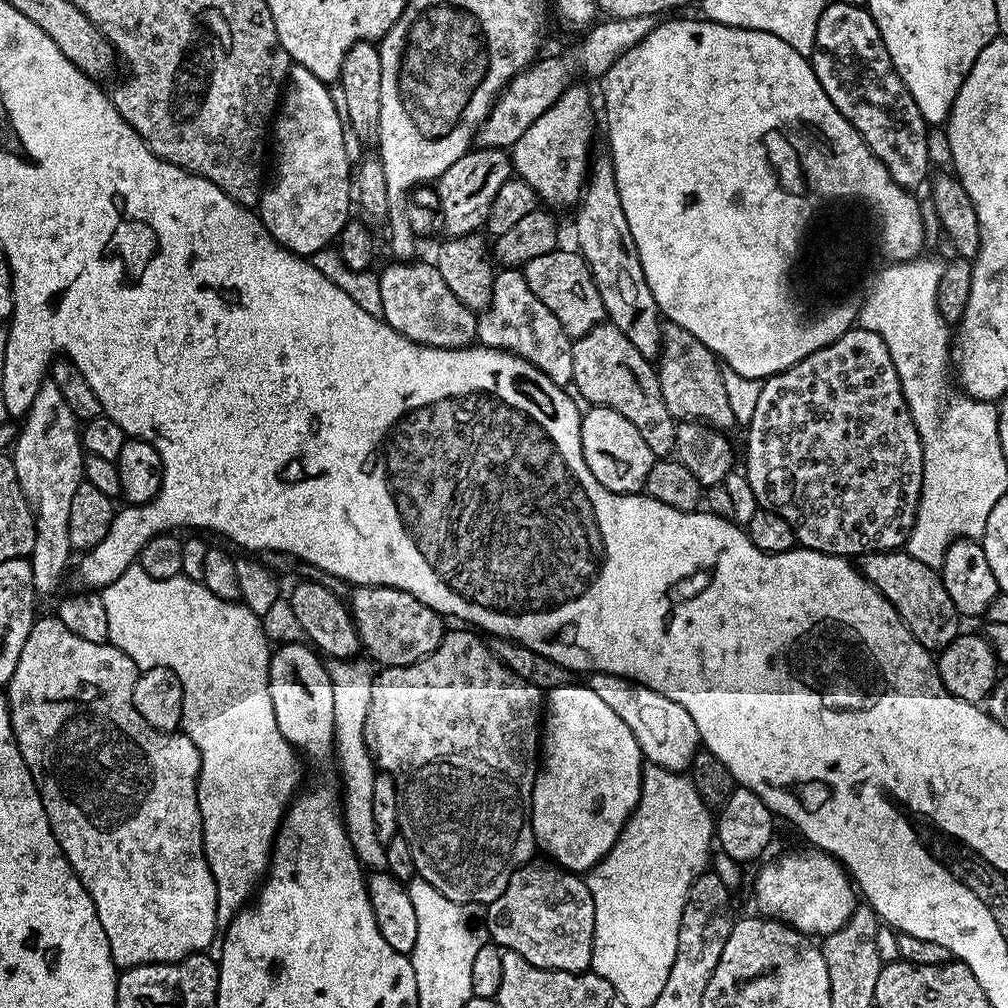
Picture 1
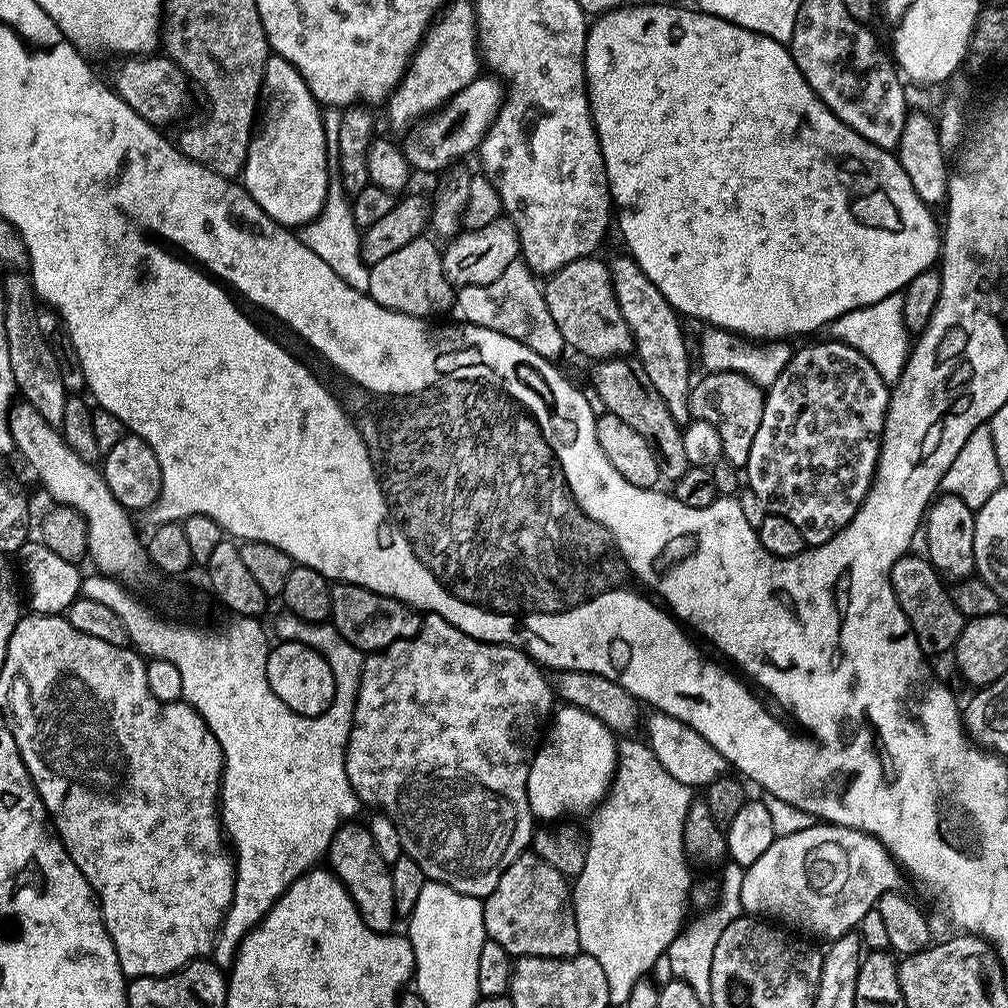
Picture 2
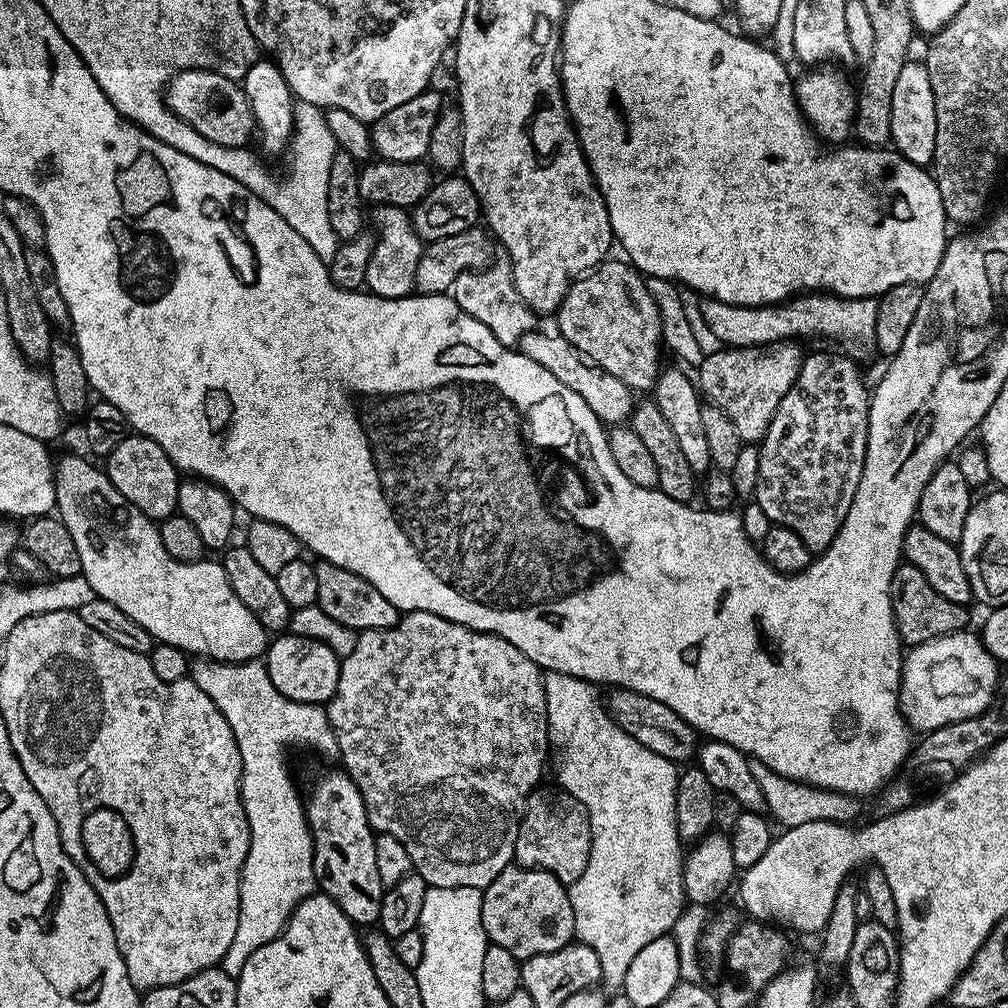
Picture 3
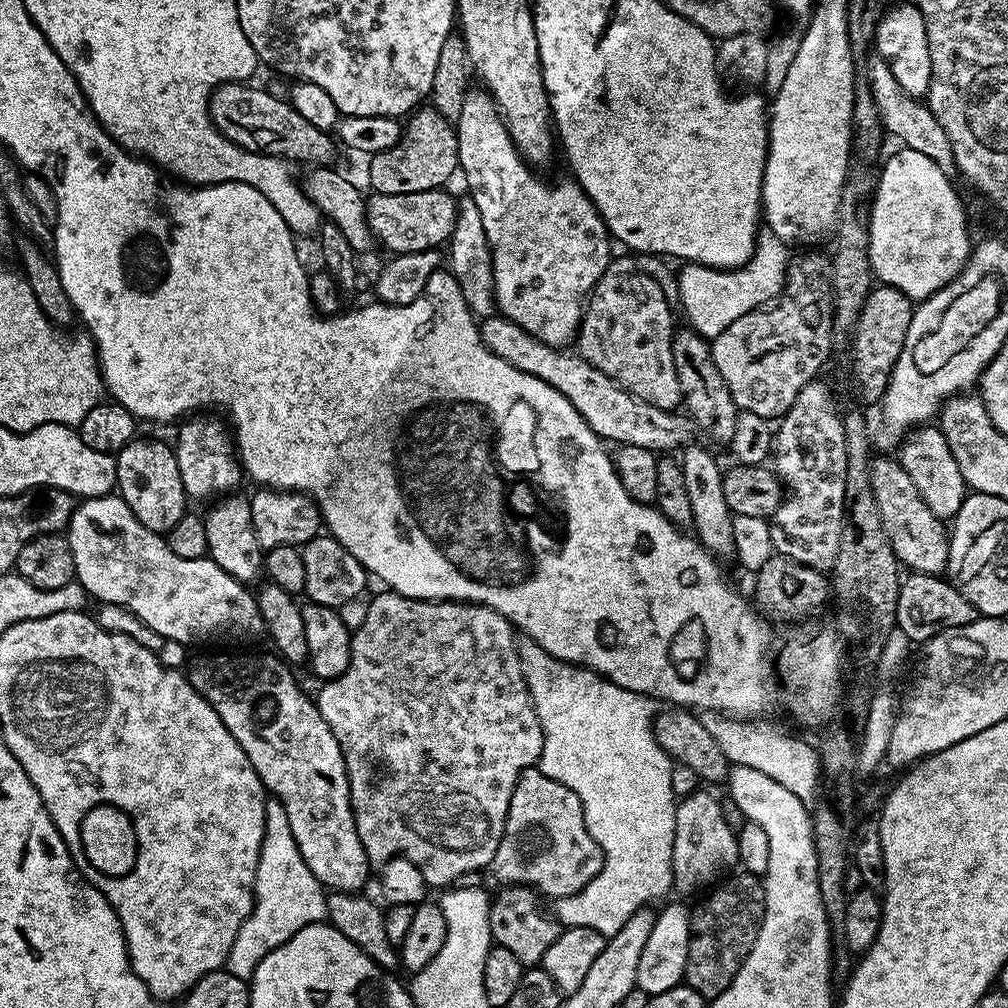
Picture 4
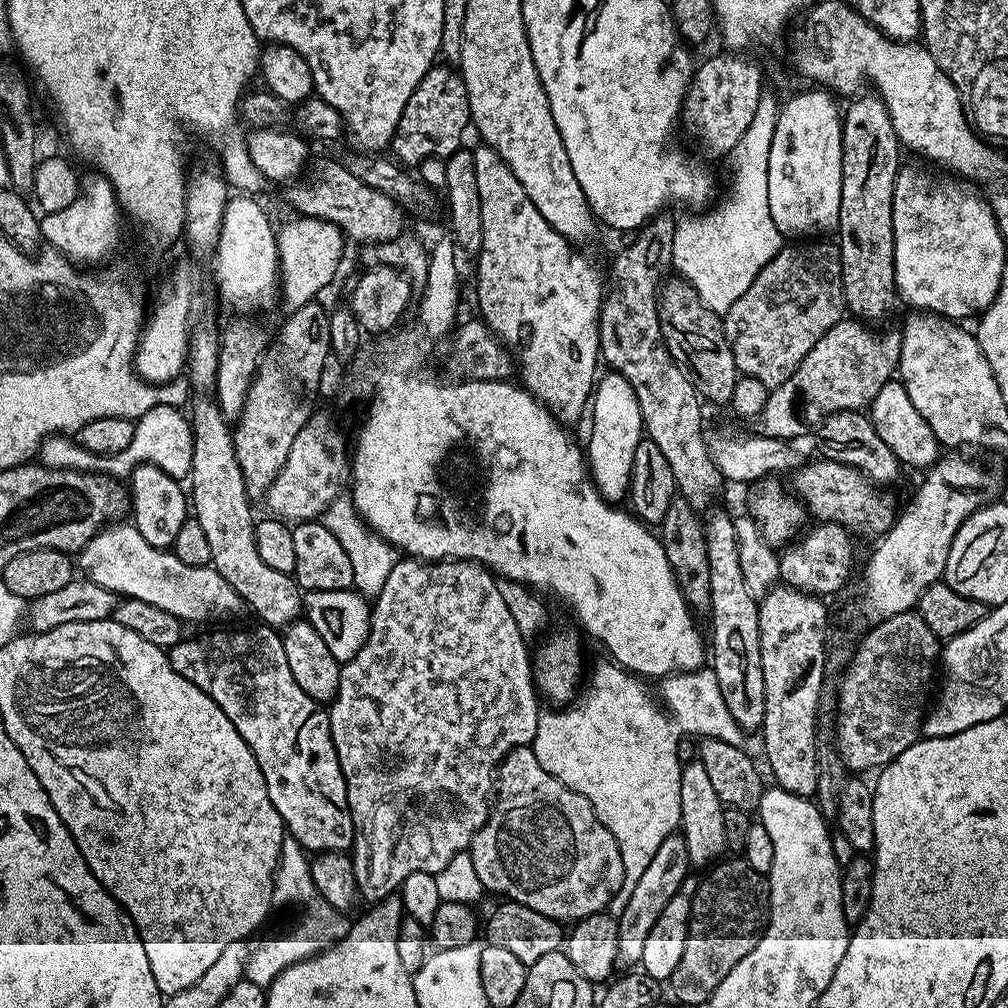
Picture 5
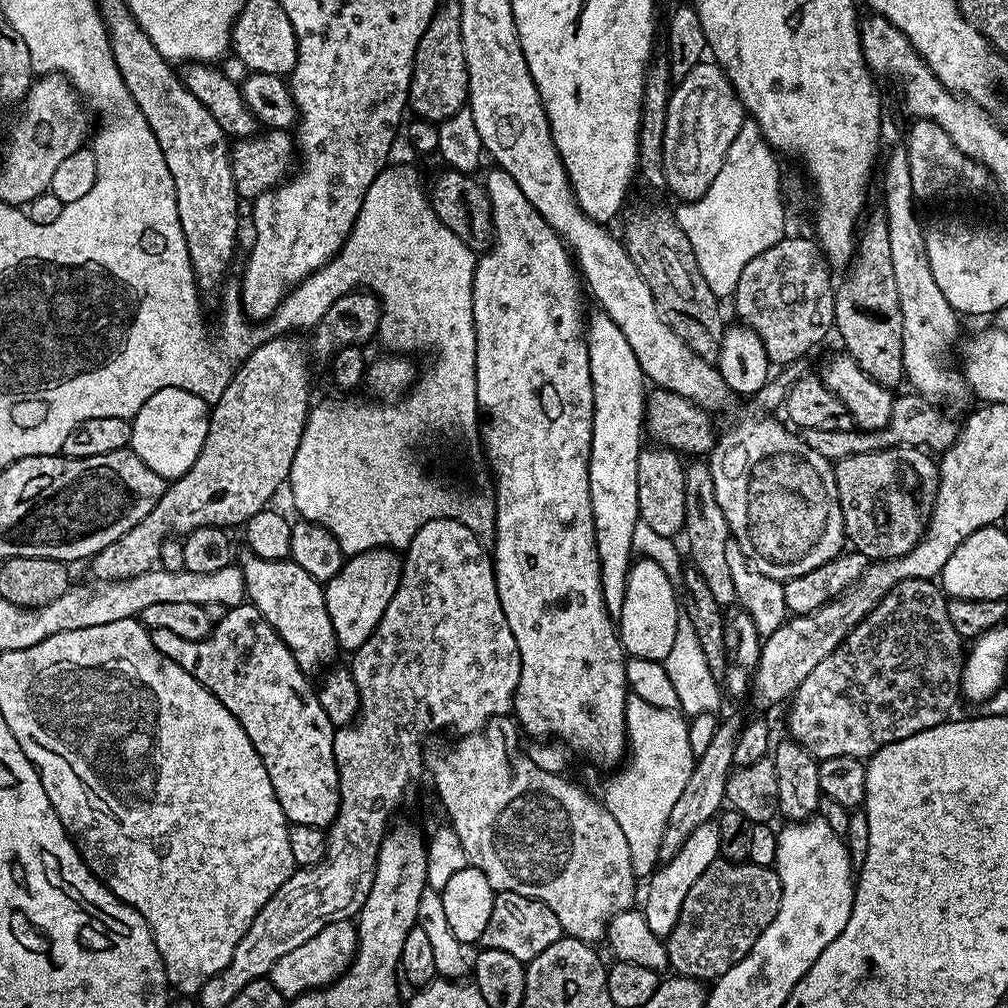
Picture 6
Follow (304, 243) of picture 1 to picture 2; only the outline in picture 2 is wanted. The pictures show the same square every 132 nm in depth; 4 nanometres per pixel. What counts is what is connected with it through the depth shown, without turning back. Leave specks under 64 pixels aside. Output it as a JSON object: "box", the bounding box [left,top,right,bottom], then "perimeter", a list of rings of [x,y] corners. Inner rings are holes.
{"box":[242,55,330,230],"perimeter":[[[269,55],[260,91],[258,131],[250,142],[246,166],[242,173],[244,191],[250,194],[250,198],[254,198],[254,202],[258,202],[258,206],[266,215],[274,218],[274,222],[296,230],[309,224],[324,209],[324,204],[328,200],[330,179],[328,164],[330,168],[322,105],[314,98],[314,94],[310,94],[310,86],[306,86],[302,74],[298,74],[293,64],[286,62],[286,58],[281,56]]]}

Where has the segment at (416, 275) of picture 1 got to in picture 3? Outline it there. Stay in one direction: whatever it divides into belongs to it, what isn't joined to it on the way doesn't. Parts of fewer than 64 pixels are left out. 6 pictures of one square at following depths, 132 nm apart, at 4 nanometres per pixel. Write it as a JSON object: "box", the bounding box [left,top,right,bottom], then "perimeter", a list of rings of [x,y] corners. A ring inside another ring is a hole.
{"box":[364,204,426,300],"perimeter":[[[378,204],[371,209],[370,224],[374,229],[376,245],[374,254],[370,254],[370,262],[364,275],[367,291],[373,296],[381,296],[387,300],[413,295],[418,262],[424,254],[426,244],[414,230],[411,215],[398,206]]]}

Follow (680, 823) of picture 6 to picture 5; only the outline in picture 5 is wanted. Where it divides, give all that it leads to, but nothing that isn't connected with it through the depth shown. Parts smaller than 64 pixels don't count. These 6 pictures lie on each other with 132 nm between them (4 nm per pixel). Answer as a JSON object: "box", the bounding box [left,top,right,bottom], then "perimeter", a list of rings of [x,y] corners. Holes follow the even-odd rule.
{"box":[616,834,690,966],"perimeter":[[[673,834],[658,846],[658,851],[650,861],[650,866],[642,873],[642,878],[630,890],[630,902],[626,902],[626,910],[618,914],[616,929],[618,930],[618,960],[624,966],[639,965],[642,950],[646,947],[646,938],[650,930],[654,930],[654,922],[658,922],[658,914],[666,910],[666,902],[678,894],[682,882],[689,879],[690,863],[687,856],[686,842],[680,834]]]}

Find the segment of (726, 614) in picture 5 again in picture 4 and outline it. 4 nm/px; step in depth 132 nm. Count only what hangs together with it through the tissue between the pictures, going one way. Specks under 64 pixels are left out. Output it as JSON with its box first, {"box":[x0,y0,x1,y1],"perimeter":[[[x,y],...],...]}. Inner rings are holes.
{"box":[679,442,735,558],"perimeter":[[[692,442],[683,449],[679,457],[680,469],[686,481],[686,490],[690,497],[690,514],[692,515],[691,531],[695,539],[706,551],[717,558],[735,557],[734,522],[730,506],[726,506],[726,494],[722,491],[725,469],[720,468],[718,461],[712,457],[712,452],[702,445]]]}

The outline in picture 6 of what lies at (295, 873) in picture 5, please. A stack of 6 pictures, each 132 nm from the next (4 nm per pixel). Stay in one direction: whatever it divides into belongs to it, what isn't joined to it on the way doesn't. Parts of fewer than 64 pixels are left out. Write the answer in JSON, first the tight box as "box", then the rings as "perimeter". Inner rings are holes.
{"box":[270,920,356,1002],"perimeter":[[[352,920],[334,922],[318,934],[314,934],[310,942],[298,946],[298,950],[290,950],[290,954],[286,954],[286,958],[279,960],[272,968],[270,979],[273,986],[282,993],[285,1001],[291,1002],[306,992],[331,986],[347,972],[355,959],[356,924]]]}

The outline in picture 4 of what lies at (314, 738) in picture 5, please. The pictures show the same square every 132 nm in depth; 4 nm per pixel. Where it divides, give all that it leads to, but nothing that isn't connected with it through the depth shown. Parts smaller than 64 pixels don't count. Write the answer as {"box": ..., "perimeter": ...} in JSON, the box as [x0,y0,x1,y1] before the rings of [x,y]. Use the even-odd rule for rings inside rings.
{"box":[186,655,370,893],"perimeter":[[[271,655],[200,656],[197,660],[195,657],[187,665],[186,675],[194,690],[214,706],[218,718],[222,718],[238,746],[242,746],[265,789],[286,810],[294,842],[298,842],[298,850],[302,850],[302,858],[306,858],[306,866],[310,866],[314,878],[333,892],[359,893],[368,880],[370,865],[355,829],[346,762],[342,758],[340,743],[334,738],[326,718],[322,718],[316,709],[315,699],[296,685],[293,669],[279,655]]]}

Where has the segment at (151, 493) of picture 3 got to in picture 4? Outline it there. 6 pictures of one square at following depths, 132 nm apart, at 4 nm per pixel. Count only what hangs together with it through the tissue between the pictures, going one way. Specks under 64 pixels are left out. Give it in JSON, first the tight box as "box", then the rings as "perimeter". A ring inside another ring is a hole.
{"box":[115,438,190,534],"perimeter":[[[134,438],[121,452],[115,453],[116,457],[116,487],[115,491],[134,512],[134,517],[142,522],[146,529],[161,534],[168,533],[178,518],[182,518],[190,501],[186,490],[182,486],[182,474],[178,474],[178,462],[171,443],[163,444],[160,440],[140,440]]]}

